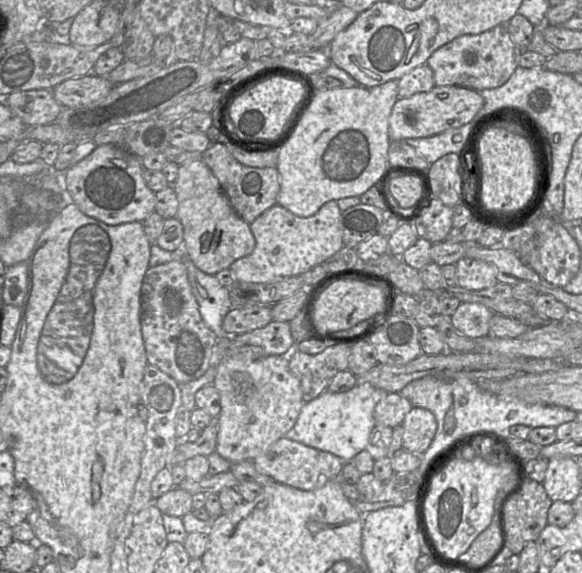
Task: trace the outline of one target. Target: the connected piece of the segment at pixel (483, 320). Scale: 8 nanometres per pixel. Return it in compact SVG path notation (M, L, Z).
M461 302L451 316L458 332L472 338L483 339L490 334L489 323L494 313L485 305L476 302Z

